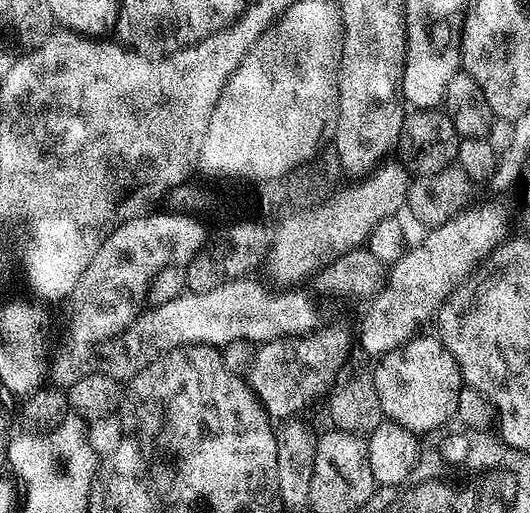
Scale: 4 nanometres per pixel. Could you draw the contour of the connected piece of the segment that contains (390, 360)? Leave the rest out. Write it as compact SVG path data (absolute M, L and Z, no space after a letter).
M417 335L401 349L379 358L377 365L380 366L370 377L371 385L378 391L385 418L417 435L447 426L447 421L455 418L462 388L460 368L454 363L454 355L446 351L439 336L424 336Z

